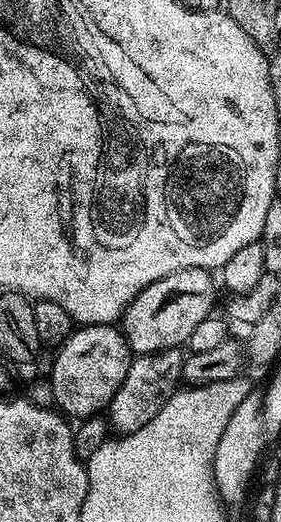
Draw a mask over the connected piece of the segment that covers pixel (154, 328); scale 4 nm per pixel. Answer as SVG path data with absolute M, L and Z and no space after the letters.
M183 269L150 283L124 309L122 332L129 350L143 355L187 346L194 327L213 312L212 277L206 269Z

